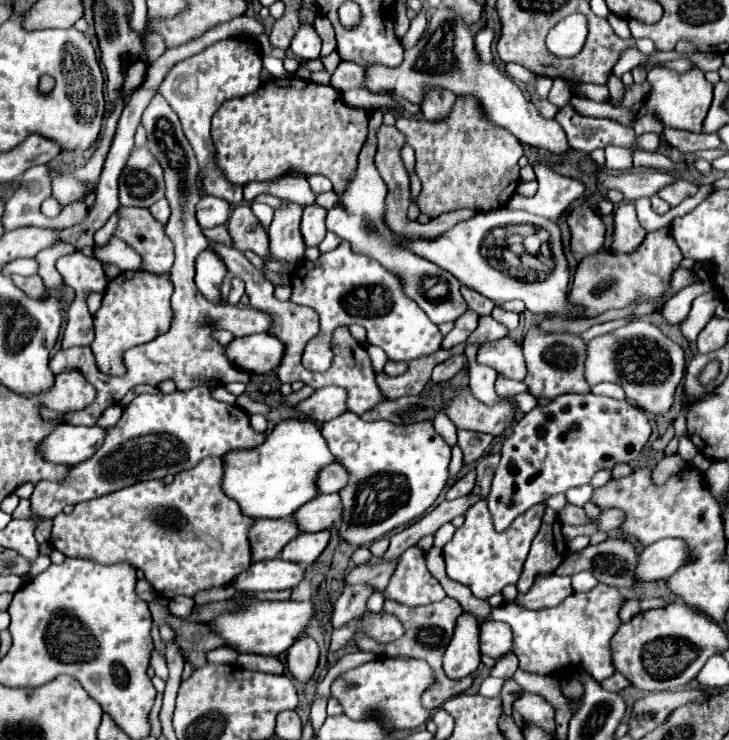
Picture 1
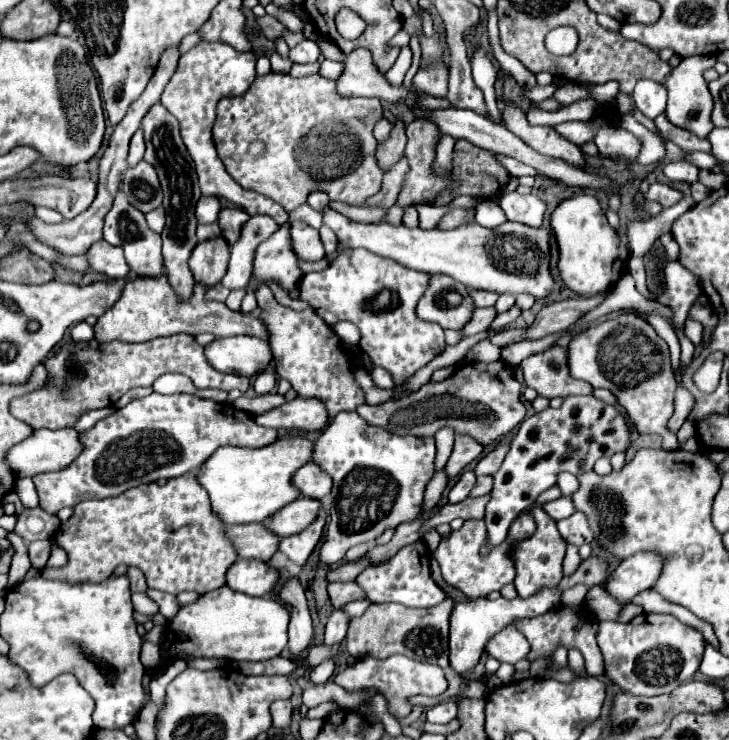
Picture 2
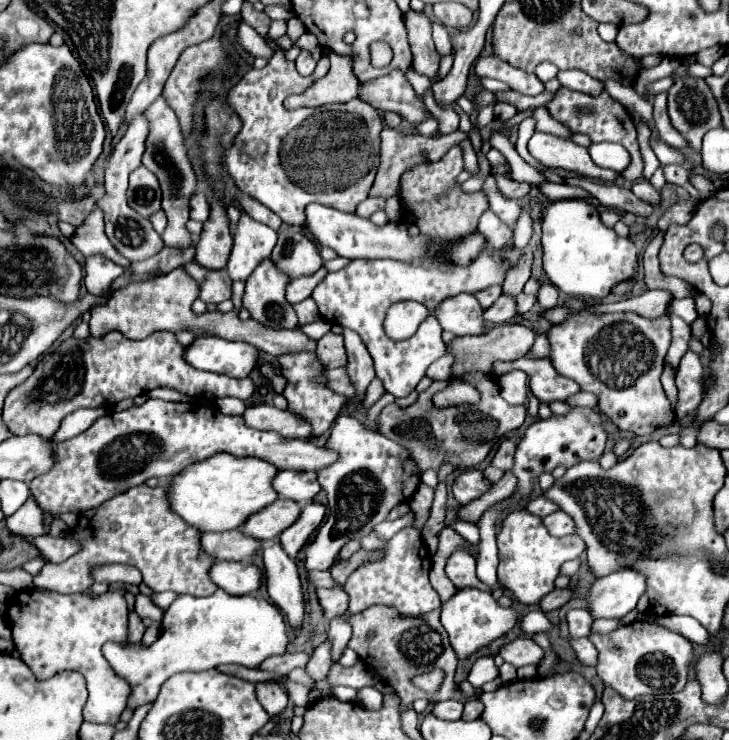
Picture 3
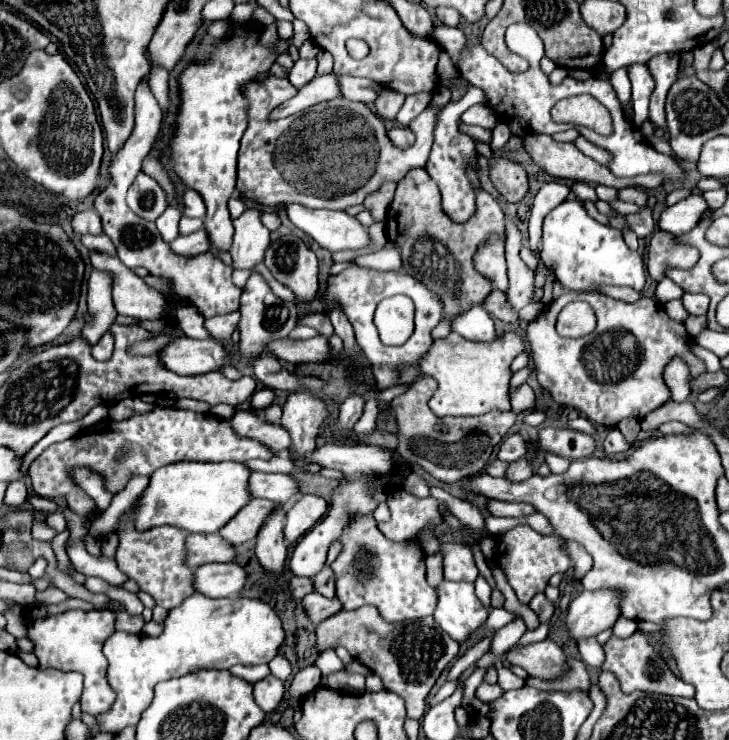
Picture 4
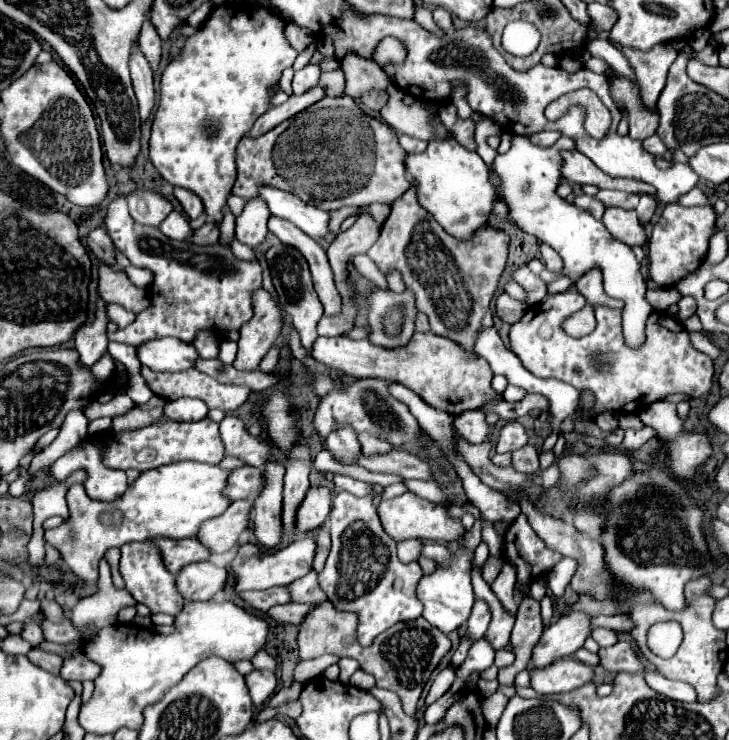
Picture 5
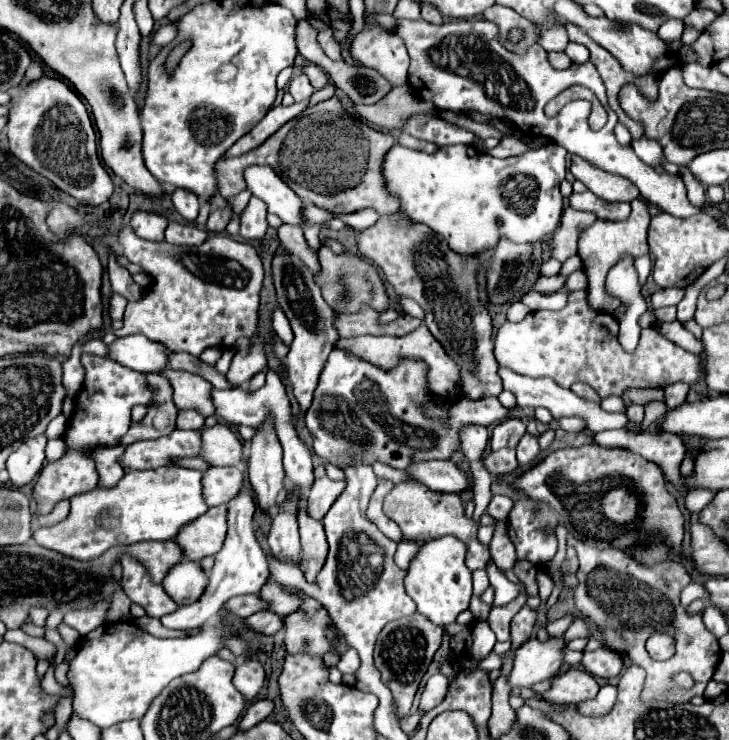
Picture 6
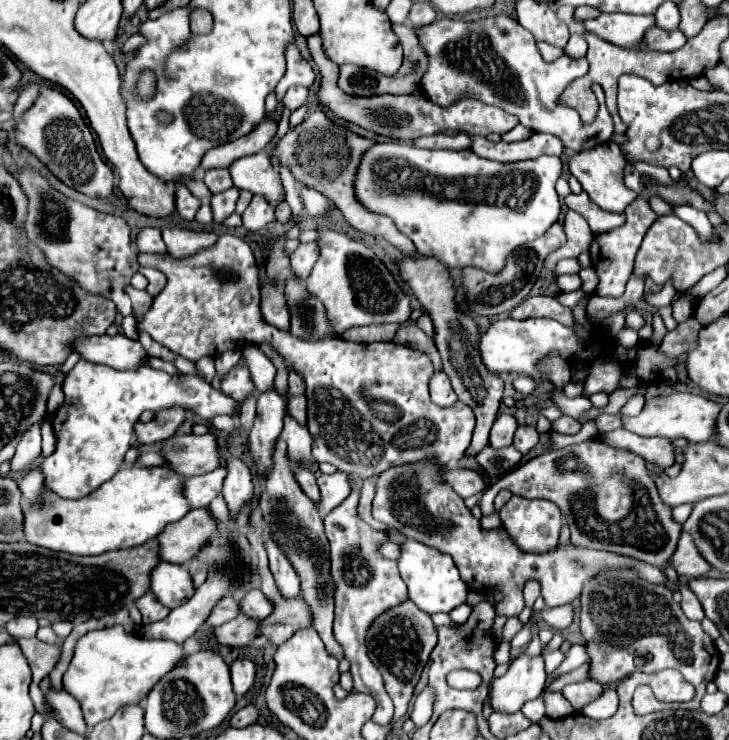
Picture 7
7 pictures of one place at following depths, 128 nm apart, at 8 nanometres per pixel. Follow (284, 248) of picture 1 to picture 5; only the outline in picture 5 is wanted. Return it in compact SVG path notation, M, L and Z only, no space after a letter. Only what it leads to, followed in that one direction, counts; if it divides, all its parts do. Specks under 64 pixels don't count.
M264 288L252 292L252 310L254 316L240 326L238 354L234 360L238 370L256 370L284 326L284 310Z

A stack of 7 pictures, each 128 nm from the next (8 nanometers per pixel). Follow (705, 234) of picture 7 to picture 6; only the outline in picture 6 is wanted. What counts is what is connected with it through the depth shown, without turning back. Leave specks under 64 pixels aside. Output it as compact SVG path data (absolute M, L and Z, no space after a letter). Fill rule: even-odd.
M398 18L392 32L404 40L410 54L410 88L422 100L430 100L438 110L476 110L480 114L498 116L500 120L514 124L514 128L526 136L548 136L570 154L582 156L596 168L628 178L640 188L646 202L656 204L672 216L686 218L700 212L688 202L686 186L680 174L658 174L634 154L630 144L618 144L614 136L616 112L608 106L606 88L598 70L590 62L572 64L568 70L556 70L550 66L548 52L540 44L528 48L524 56L516 56L498 42L498 28L488 20L452 20L436 26L426 20ZM572 84L590 88L608 110L608 124L600 132L590 130L587 118L591 105L587 101L573 101L553 117L544 114L544 106Z

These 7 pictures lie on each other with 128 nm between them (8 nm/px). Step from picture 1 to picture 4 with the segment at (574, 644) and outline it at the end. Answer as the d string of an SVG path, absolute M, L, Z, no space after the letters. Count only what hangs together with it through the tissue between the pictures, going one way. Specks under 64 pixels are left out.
M493 608L490 611L488 620L484 623L484 628L492 628L499 630L506 624L513 621L515 615L511 612L508 612L504 608Z

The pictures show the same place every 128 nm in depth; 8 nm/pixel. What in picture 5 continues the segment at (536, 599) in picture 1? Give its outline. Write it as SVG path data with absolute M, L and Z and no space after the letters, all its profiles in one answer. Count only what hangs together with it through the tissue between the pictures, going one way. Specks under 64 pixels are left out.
M476 522L474 528L464 534L468 550L462 550L456 540L448 542L448 548L454 550L452 566L450 568L440 568L438 566L434 574L424 576L424 580L420 580L420 584L418 584L416 592L420 596L420 602L424 604L424 618L444 634L450 634L450 632L458 630L470 618L472 604L474 604L474 592L472 592L472 582L470 582L470 560L472 560L470 550L474 550L482 542L480 532L482 532L482 524Z

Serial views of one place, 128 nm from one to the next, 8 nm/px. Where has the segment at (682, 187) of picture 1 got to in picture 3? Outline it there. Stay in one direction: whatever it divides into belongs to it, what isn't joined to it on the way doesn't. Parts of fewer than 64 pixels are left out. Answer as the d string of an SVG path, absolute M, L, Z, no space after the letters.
M636 182L634 184L634 194L640 198L640 200L644 200L644 202L648 202L648 204L654 204L654 206L658 206L660 204L660 192L658 190L654 190L654 186L650 184L650 182Z

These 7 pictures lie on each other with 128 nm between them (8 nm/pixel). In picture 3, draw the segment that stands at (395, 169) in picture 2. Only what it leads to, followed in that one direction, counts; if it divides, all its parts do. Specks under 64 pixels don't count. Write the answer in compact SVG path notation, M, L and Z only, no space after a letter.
M366 198L366 200L358 206L356 214L358 214L358 216L364 216L364 218L370 218L376 210L384 210L384 206L386 206L386 198Z

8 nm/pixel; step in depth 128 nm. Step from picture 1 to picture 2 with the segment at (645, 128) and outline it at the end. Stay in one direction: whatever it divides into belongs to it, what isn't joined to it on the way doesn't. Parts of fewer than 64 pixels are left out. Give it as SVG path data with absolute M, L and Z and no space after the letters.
M640 80L632 92L634 102L638 110L648 116L650 120L656 118L656 114L662 114L666 110L667 92L660 82L652 80Z

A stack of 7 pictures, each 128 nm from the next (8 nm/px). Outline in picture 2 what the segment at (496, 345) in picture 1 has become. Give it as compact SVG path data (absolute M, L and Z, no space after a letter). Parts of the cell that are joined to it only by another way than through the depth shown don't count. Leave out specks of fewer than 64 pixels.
M504 360L492 364L468 362L458 366L456 374L444 382L428 382L420 390L400 398L392 398L378 406L360 406L358 414L372 426L388 428L400 436L434 436L444 424L450 424L456 434L470 434L480 440L482 446L492 444L500 434L512 432L526 416L526 406L520 400L522 384L514 374L514 368Z

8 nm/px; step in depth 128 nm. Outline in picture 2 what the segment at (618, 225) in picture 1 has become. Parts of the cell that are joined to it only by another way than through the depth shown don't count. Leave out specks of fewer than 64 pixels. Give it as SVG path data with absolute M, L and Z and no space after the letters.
M684 197L676 206L664 208L662 216L652 216L648 220L630 220L626 224L626 236L628 236L628 248L630 256L646 256L654 242L670 232L672 222L680 218L690 206L694 206L691 197Z

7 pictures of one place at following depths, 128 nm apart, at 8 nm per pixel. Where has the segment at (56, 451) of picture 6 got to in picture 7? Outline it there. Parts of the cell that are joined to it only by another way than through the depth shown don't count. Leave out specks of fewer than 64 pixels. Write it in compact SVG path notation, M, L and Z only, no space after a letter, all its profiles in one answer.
M44 422L42 424L42 456L50 456L54 452L54 446L56 446L54 430L48 422Z

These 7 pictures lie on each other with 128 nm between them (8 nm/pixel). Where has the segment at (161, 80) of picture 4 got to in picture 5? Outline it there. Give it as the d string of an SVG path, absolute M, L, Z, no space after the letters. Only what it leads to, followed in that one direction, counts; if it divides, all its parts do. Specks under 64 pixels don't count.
M144 24L144 32L140 34L140 50L142 54L146 56L146 60L150 62L150 68L156 72L158 70L158 64L160 64L160 56L162 56L162 42L160 38L156 36L156 30L152 28L152 24Z

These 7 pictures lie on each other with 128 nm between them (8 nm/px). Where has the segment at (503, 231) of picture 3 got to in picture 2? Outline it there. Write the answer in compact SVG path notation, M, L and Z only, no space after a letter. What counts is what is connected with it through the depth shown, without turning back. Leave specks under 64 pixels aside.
M484 200L476 206L476 216L474 218L476 218L478 224L482 224L486 228L496 228L506 220L502 208L496 202L488 202L488 200Z

